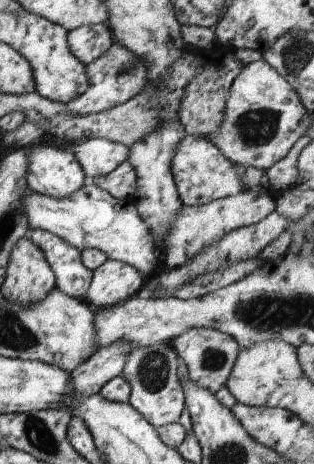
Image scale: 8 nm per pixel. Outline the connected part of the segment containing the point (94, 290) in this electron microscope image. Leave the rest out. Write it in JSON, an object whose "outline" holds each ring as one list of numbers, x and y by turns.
{"outline":[[108,259,93,272,84,301,95,310,123,303,141,294,148,278,132,265]]}

